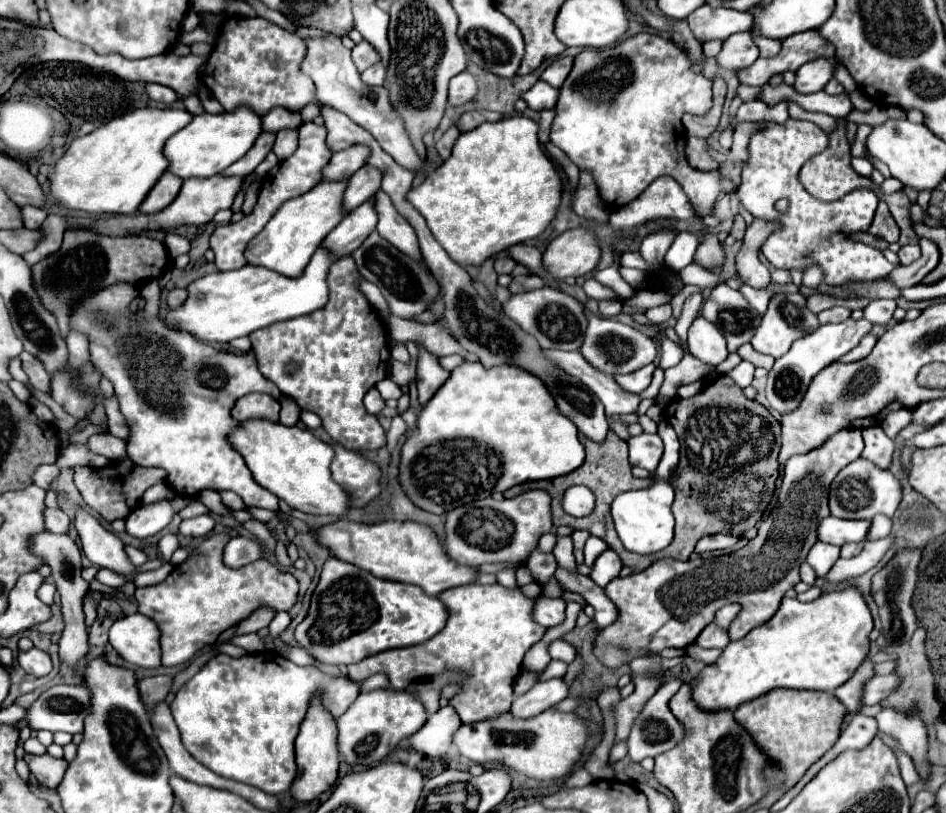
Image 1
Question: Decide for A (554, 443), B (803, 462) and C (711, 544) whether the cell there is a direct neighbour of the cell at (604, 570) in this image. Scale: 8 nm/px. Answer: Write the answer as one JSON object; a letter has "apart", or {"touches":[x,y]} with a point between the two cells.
{"A":"apart","B":{"touches":[611,580]},"C":"apart"}

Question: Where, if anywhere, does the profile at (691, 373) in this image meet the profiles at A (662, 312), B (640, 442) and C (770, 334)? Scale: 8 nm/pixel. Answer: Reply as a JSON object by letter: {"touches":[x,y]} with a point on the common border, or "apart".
{"A":"apart","B":"apart","C":"apart"}

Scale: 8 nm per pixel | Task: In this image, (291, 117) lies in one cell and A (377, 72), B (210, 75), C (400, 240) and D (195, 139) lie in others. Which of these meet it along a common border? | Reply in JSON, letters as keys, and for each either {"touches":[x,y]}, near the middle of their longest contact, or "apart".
{"A":"apart","B":{"touches":[284,108]},"C":"apart","D":{"touches":[261,123]}}

